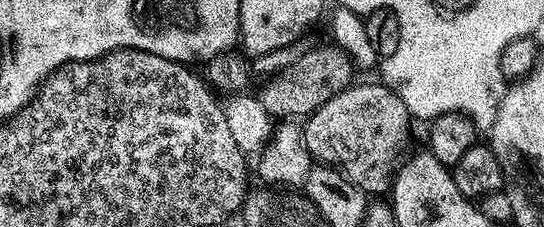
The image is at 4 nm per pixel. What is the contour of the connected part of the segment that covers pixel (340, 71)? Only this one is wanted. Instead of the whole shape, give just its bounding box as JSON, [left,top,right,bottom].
[258,45,354,121]

